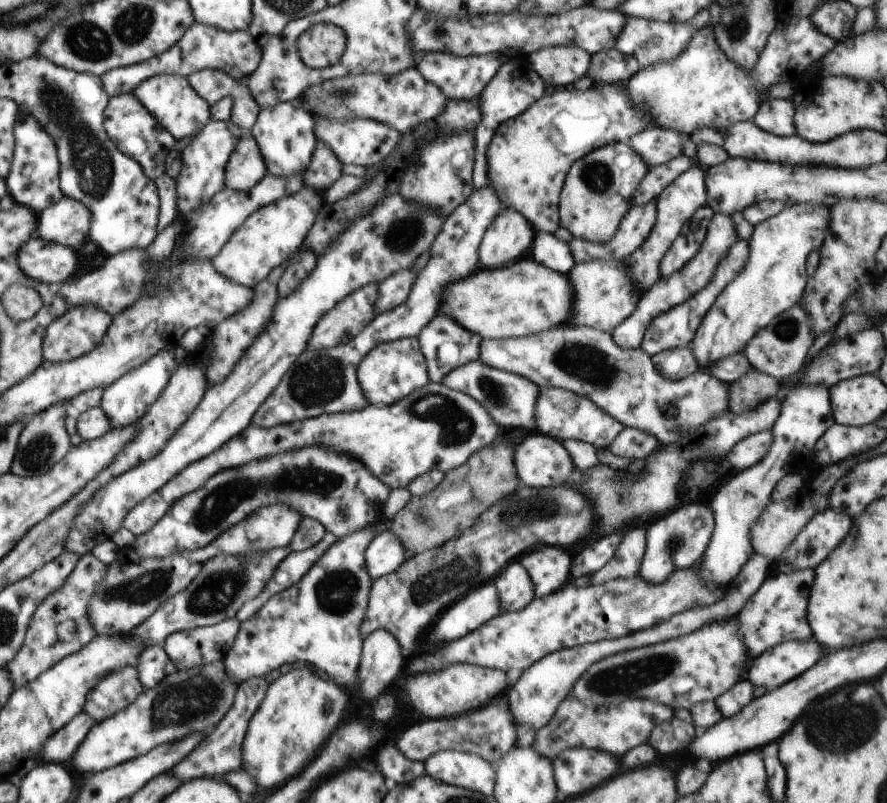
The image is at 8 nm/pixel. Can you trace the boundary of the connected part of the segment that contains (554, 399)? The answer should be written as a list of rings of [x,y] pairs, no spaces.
[[[538,388],[540,396],[536,400],[536,429],[537,432],[563,442],[566,439],[581,440],[595,446],[596,450],[608,449],[616,440],[616,436],[624,430],[612,414],[606,414],[594,402],[575,392],[561,388]]]

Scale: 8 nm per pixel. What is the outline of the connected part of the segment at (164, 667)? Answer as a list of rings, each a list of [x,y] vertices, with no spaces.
[[[163,645],[146,647],[138,656],[136,667],[144,689],[154,688],[164,678],[178,672],[174,660],[166,654]]]

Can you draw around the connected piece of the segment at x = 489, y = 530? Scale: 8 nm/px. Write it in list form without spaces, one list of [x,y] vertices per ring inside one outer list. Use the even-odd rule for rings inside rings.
[[[574,481],[542,488],[521,484],[518,490],[502,498],[502,502],[496,502],[490,510],[482,512],[476,527],[468,527],[458,538],[438,548],[409,555],[396,572],[373,581],[360,634],[365,639],[374,630],[386,628],[394,634],[409,662],[410,656],[414,656],[410,652],[418,648],[418,638],[426,636],[446,606],[457,601],[458,596],[472,592],[472,588],[476,590],[482,580],[486,582],[492,576],[495,578],[500,573],[498,570],[516,560],[518,554],[538,546],[570,546],[580,538],[590,536],[594,530],[594,518],[590,518],[584,498],[572,488],[576,488]]]

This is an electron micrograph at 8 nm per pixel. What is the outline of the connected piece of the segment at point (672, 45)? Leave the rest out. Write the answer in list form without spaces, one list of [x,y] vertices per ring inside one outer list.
[[[708,10],[700,11],[694,18],[690,18],[688,22],[675,23],[655,21],[642,17],[628,17],[624,30],[620,30],[614,49],[619,50],[622,54],[634,56],[638,60],[640,66],[652,66],[658,64],[662,60],[674,60],[682,48],[690,46],[690,40],[696,32],[700,32],[706,24],[709,24],[710,13]]]

